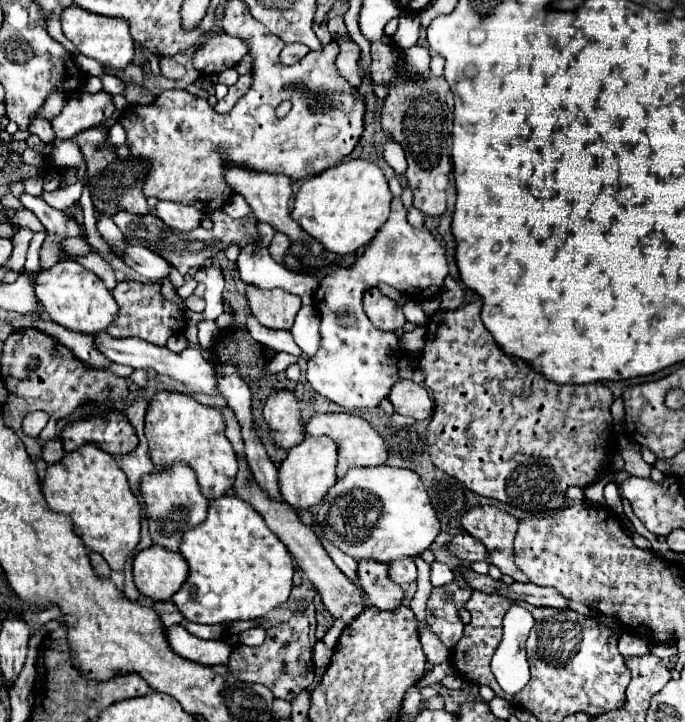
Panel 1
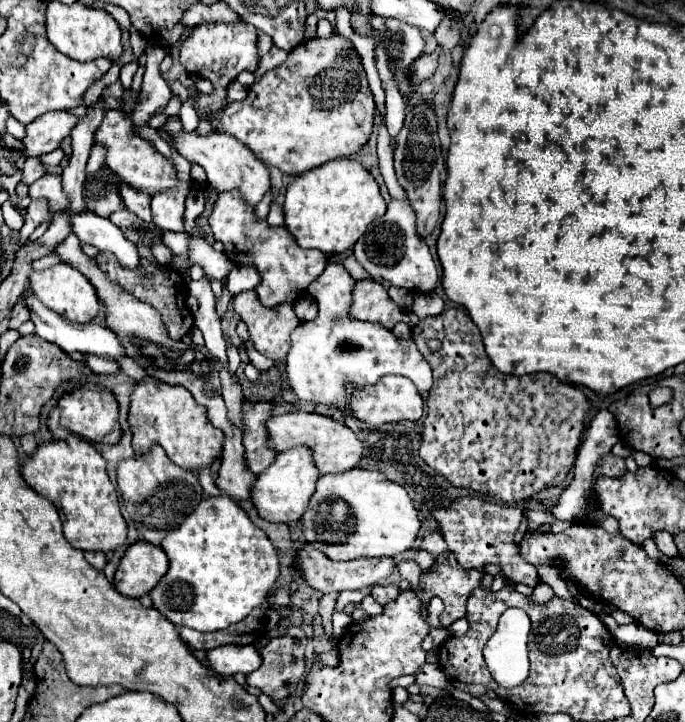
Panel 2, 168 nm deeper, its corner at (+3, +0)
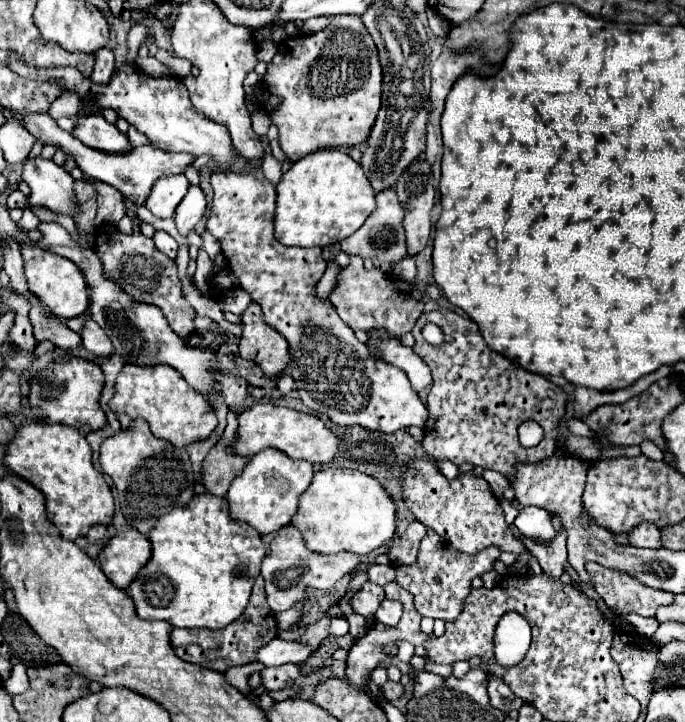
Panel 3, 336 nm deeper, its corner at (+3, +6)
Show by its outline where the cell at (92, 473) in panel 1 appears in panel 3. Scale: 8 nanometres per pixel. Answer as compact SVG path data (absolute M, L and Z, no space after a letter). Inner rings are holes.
M25 424L7 442L3 464L11 474L33 484L45 496L45 510L59 534L67 540L85 538L93 524L111 524L113 494L101 472L93 468L91 448L77 428L61 424Z

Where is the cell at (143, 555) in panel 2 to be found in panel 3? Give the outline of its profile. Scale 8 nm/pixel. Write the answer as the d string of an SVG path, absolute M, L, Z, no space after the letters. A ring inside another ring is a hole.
M121 530L115 534L101 550L99 558L103 562L103 574L117 588L127 588L127 584L135 578L135 572L143 568L143 564L151 556L149 540L135 530Z

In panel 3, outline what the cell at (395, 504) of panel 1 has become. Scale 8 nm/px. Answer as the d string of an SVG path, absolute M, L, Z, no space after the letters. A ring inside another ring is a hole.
M329 468L315 472L311 486L299 496L299 508L291 524L301 532L311 552L353 552L365 556L393 538L395 504L375 478L355 470Z

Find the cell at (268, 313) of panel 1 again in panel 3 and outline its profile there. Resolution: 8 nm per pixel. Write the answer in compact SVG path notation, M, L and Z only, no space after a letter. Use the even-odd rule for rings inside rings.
M249 304L249 308L241 316L243 320L243 336L239 342L239 354L245 360L253 360L261 366L267 378L277 378L283 374L289 354L287 340L279 336L269 324L263 322L263 312L259 304Z

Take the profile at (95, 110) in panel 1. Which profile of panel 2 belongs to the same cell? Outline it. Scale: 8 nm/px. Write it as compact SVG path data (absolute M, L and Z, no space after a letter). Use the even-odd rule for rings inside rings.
M59 110L51 114L43 114L27 126L27 134L23 138L25 156L41 156L59 148L61 140L69 136L69 132L79 122L79 116Z

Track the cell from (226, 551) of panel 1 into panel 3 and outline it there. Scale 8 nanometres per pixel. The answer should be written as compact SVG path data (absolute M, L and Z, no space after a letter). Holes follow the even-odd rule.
M207 494L193 496L189 504L173 508L171 512L159 516L157 524L149 532L149 542L151 558L127 586L127 594L131 596L135 614L141 620L165 620L173 628L221 630L237 620L247 606L253 582L259 576L261 560L267 554L261 536L251 526L235 520L231 522L227 500Z

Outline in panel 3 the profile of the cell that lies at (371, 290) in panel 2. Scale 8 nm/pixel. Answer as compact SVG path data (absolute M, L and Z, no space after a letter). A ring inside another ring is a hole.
M351 256L349 266L339 272L337 284L329 296L335 304L339 316L357 332L371 332L371 330L385 330L391 338L401 338L403 334L411 332L419 316L423 314L425 294L421 292L421 300L413 298L413 292L401 290L389 274L383 274L379 268L367 270L359 256Z

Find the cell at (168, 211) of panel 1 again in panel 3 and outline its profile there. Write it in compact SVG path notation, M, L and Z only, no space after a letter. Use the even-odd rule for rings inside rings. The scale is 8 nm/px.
M185 174L163 176L151 186L151 192L145 200L145 206L157 218L173 218L175 208L183 200L187 188L189 188L189 182L187 182Z

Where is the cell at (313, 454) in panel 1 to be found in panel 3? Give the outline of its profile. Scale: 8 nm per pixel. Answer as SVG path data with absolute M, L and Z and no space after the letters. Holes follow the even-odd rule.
M273 448L257 452L249 458L247 466L239 472L239 476L235 476L225 496L231 510L231 520L249 524L261 536L277 532L291 522L291 516L297 512L299 494L309 488L313 474L315 468L305 460L293 460Z

